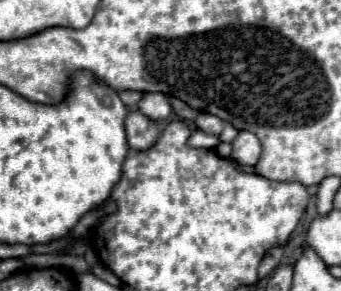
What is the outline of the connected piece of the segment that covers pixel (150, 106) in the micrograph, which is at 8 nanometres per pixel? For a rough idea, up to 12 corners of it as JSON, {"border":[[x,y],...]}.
{"border":[[144,93],[136,107],[154,121],[168,119],[166,93]]}

